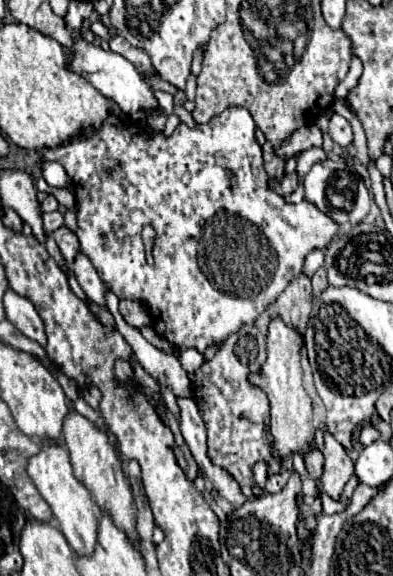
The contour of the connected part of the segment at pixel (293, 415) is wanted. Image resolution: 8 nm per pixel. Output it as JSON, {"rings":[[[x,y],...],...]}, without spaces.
{"rings":[[[279,316],[269,320],[267,330],[267,360],[253,372],[251,382],[259,386],[271,402],[271,424],[269,434],[273,436],[273,452],[277,458],[285,460],[289,454],[301,454],[309,476],[319,482],[323,472],[323,454],[315,446],[313,428],[313,404],[303,388],[303,368],[301,368],[301,336],[295,328],[287,326]]]}

